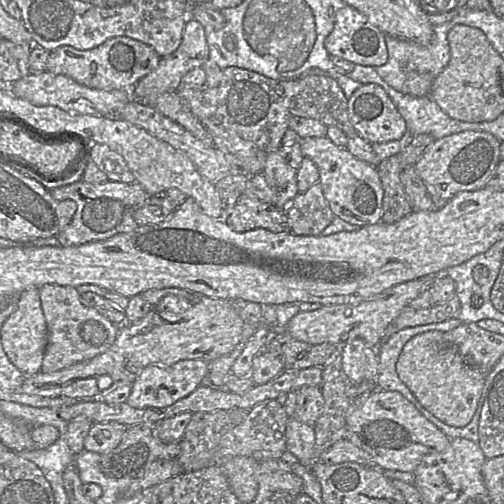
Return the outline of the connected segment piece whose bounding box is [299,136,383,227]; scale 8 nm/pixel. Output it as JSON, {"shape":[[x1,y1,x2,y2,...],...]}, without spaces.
{"shape":[[326,136,300,139,299,143,303,156,311,159,319,170,318,183,335,217,360,227,381,222,383,188,375,166,357,159,345,147,335,145]]}

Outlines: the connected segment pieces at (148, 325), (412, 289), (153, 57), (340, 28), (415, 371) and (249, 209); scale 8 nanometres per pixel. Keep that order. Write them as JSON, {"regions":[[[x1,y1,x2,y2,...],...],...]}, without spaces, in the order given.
{"regions":[[[201,297,181,315,151,310,141,320,120,327,113,345,104,353,52,373,38,372,26,377,21,391,41,397,102,399,118,386,132,384,150,365,170,365,184,359,211,363,230,353,240,341,243,321,233,302]],[[424,276,392,286,354,304,322,306,314,311,300,311,287,323,284,330,294,339,312,345,330,343,343,345,354,339,377,348,382,343,386,327,408,306,408,303,432,285,435,276]],[[114,37,88,50,61,46,49,53,46,71,67,76,89,88,131,90,157,68,160,60,161,57,151,46,129,37]],[[348,5,337,11,333,30,326,37,324,47,330,56,343,58,355,65,377,67,385,64,388,59,386,35]],[[427,331,410,338,398,357,396,371,401,381,426,410,447,425,465,427,480,410,485,374,466,363,455,348,445,343,443,335,442,331]],[[245,192,229,214,226,223,236,232,264,228,273,233,289,232,290,227,285,209,263,202]]]}

